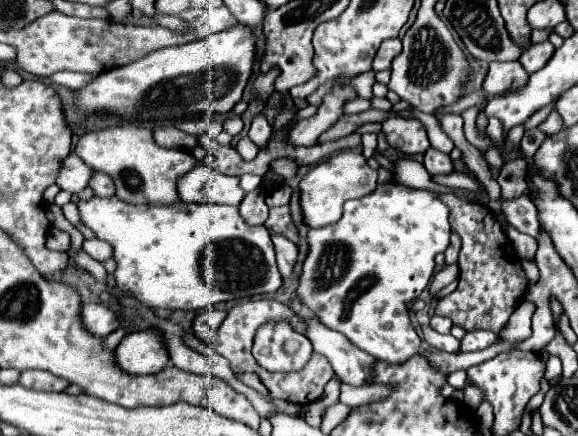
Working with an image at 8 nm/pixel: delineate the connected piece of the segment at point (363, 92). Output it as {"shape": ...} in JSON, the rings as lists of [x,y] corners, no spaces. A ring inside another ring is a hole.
{"shape":[[[367,71],[367,73],[361,73],[359,77],[353,79],[353,87],[359,91],[359,97],[363,99],[373,99],[373,83],[375,83],[375,73],[373,71]]]}

